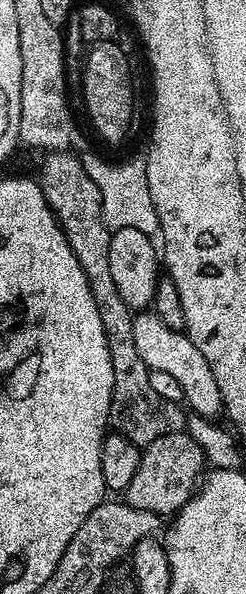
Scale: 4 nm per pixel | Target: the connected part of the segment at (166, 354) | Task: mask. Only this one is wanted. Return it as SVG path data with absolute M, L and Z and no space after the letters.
M143 309L135 315L133 321L133 342L137 345L137 353L141 353L141 361L145 361L145 365L150 370L161 370L169 373L170 376L178 380L184 394L182 402L196 415L203 418L214 420L217 415L222 416L223 398L221 397L221 389L217 389L217 381L213 377L213 369L209 369L209 361L205 361L205 353L201 353L201 349L197 349L197 345L193 345L193 341L183 331L177 329L169 329L169 325L165 325L165 321L161 321L161 317L157 317L154 310Z

